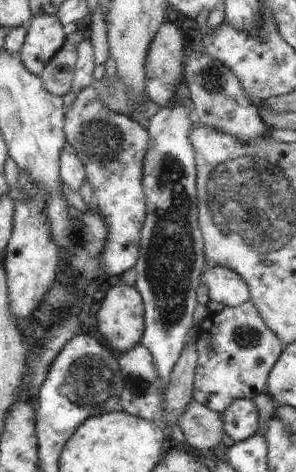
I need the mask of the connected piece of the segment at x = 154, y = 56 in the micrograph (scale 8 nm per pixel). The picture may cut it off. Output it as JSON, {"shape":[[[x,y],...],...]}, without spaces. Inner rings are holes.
{"shape":[[[164,21],[155,32],[149,50],[147,50],[147,58],[145,58],[145,90],[146,94],[151,98],[157,106],[163,108],[167,106],[171,100],[175,100],[177,96],[177,88],[181,84],[183,78],[183,48],[185,33],[180,28],[179,23]]]}

